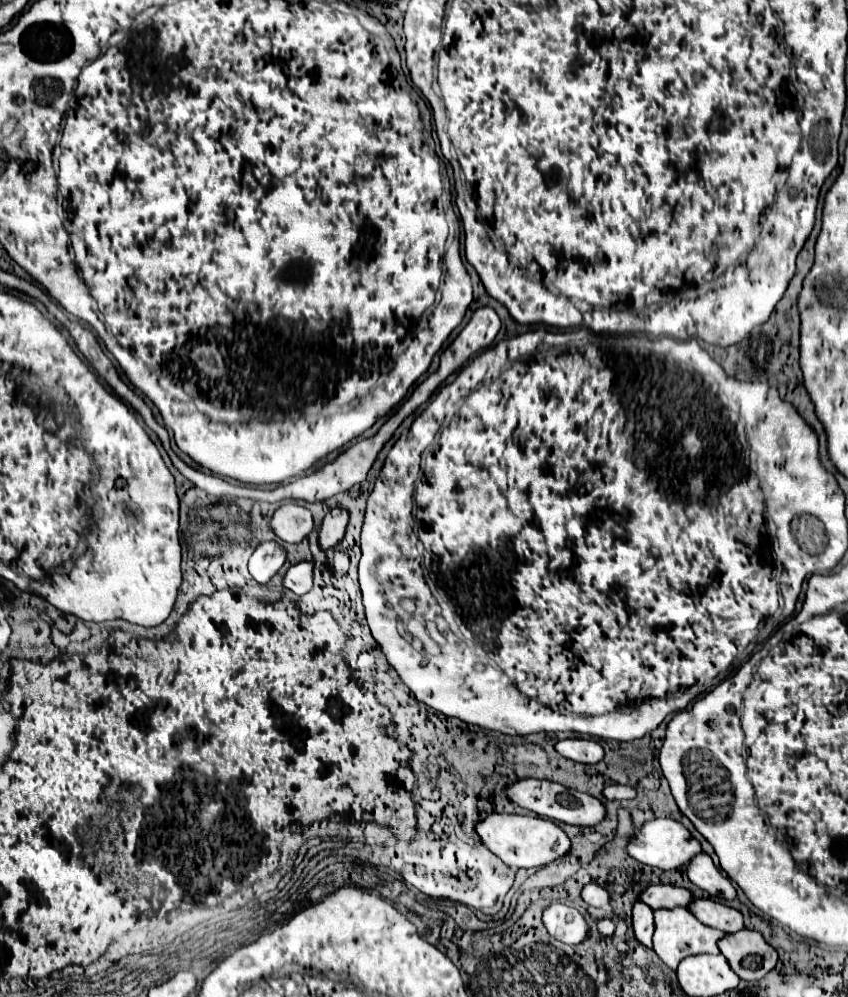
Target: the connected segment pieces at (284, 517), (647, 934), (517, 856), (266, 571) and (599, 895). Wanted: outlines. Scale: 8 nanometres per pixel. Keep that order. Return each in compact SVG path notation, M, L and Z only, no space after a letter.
M285 503L273 513L273 531L287 543L301 543L313 531L311 511L297 503Z
M637 901L633 905L633 929L635 929L635 937L641 945L653 947L653 931L655 931L653 909L649 905L645 905L643 901Z
M493 813L477 825L477 833L479 833L483 845L513 869L543 867L547 863L553 863L559 857L565 857L567 851L571 849L571 839L557 823L553 823L551 819L533 817L533 815Z
M263 541L249 559L249 573L259 583L269 583L273 575L285 565L287 551L277 541Z
M597 883L585 885L583 891L581 891L581 895L583 895L583 899L585 899L589 905L593 905L593 907L605 907L605 905L611 903L609 891L607 891L605 887L597 885Z

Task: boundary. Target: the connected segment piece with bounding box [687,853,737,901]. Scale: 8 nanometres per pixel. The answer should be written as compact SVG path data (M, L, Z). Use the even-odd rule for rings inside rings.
M699 853L689 865L687 865L687 875L689 879L705 889L709 895L713 897L721 897L727 901L735 899L735 887L731 885L731 881L715 867L713 859L707 853Z

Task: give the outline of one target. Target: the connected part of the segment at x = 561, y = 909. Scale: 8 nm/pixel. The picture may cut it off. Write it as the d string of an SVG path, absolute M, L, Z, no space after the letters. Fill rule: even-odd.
M551 903L543 911L543 923L555 939L569 945L583 943L589 935L585 917L575 907L569 907L563 903Z

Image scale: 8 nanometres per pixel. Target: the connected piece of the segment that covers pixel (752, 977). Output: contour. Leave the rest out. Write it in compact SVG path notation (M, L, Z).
M753 929L727 935L727 939L719 943L719 949L731 963L731 969L745 981L757 981L777 965L777 949Z

